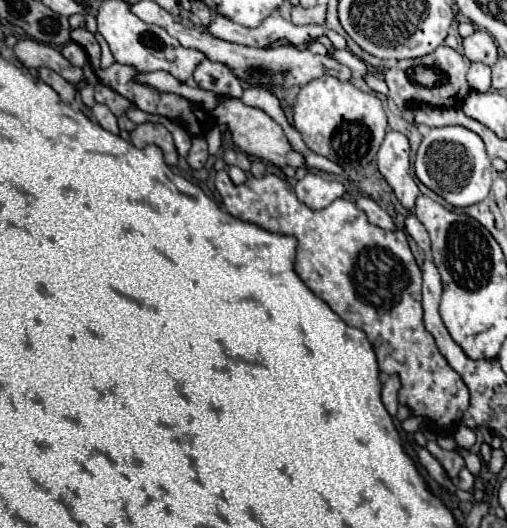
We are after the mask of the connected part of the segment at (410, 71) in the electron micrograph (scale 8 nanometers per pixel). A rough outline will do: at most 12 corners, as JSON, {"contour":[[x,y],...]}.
{"contour":[[442,44],[386,70],[388,98],[460,108],[466,58]]}

